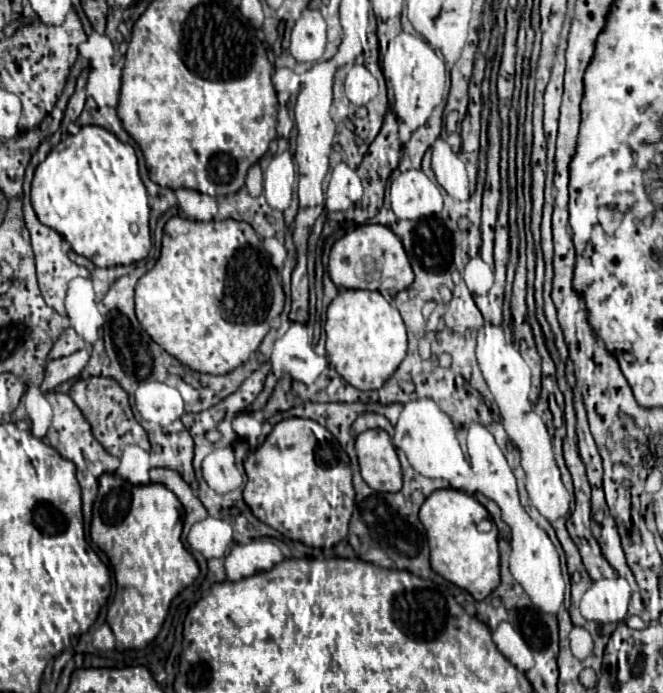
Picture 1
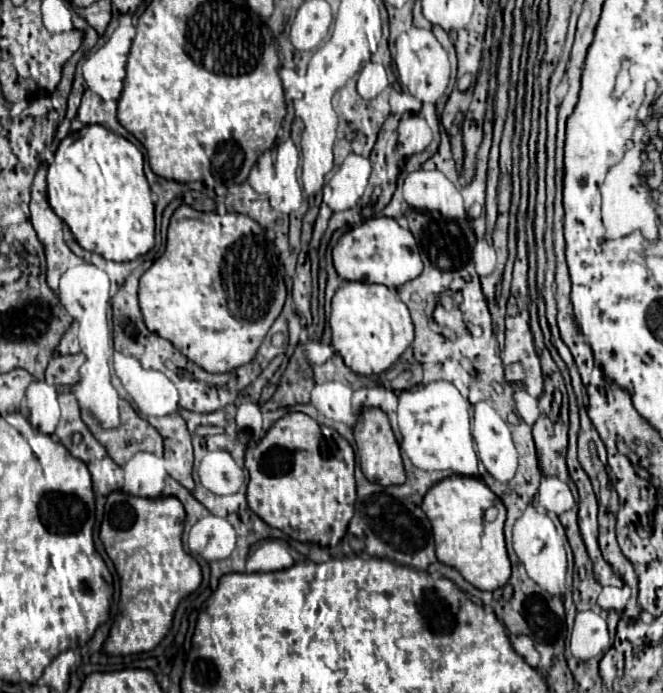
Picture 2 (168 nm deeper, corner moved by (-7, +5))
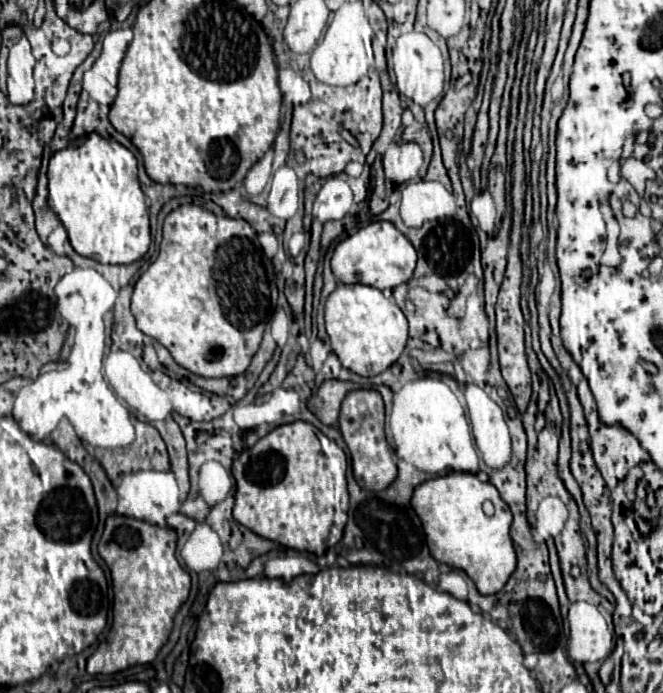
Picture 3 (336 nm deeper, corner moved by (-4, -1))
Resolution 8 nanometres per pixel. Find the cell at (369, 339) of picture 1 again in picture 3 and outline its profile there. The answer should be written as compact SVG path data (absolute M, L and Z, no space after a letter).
M338 283L338 287L326 299L324 315L332 351L338 355L342 367L356 375L372 377L382 373L402 355L406 347L408 321L400 307L392 299L386 299L376 287Z

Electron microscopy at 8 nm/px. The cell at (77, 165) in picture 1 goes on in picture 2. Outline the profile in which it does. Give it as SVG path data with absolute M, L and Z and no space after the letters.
M87 125L77 133L69 133L59 143L47 171L47 199L55 215L69 225L77 243L109 261L133 261L153 247L155 217L151 189L143 173L143 155L131 141L111 133L103 125Z

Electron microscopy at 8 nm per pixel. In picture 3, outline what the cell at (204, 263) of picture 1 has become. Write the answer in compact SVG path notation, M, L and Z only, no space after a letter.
M180 205L164 219L158 259L140 275L132 295L132 315L142 333L160 341L174 361L202 377L242 375L260 347L266 323L278 301L272 261L264 255L256 231L242 219L216 217L196 205Z

